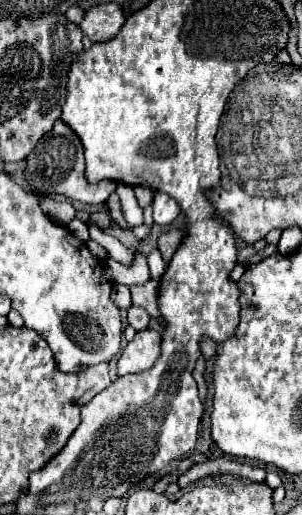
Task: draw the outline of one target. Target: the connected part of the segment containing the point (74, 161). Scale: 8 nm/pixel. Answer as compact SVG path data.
M58 119L52 127L52 131L44 137L44 143L38 143L36 149L28 155L28 167L26 167L26 181L34 191L40 193L64 193L70 199L76 199L80 203L98 205L108 199L112 191L116 191L116 181L102 181L98 185L90 185L84 175L84 147L78 135L62 121Z

